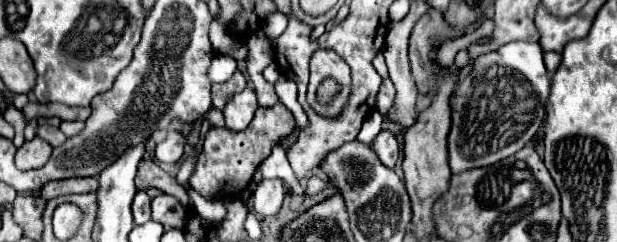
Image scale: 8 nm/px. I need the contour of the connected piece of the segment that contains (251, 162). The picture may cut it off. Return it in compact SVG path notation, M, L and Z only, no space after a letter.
M276 103L274 107L258 107L252 123L240 133L232 133L228 127L212 127L204 137L198 171L192 175L192 187L206 199L240 199L240 193L256 173L256 167L270 155L272 147L282 143L294 129L294 115L282 103Z

